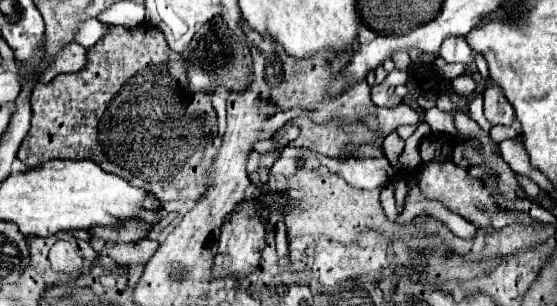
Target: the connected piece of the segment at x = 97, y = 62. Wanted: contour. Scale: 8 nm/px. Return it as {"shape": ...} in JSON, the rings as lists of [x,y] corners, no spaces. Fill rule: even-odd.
{"shape":[[[143,21],[141,25],[131,27],[131,29],[127,29],[127,27],[109,27],[107,33],[93,47],[87,49],[87,63],[81,71],[67,73],[67,75],[57,75],[47,85],[37,83],[33,87],[33,93],[31,93],[31,109],[33,109],[31,129],[29,129],[27,137],[23,139],[23,145],[19,147],[17,159],[23,161],[29,167],[45,163],[49,159],[71,159],[71,161],[73,159],[75,161],[91,159],[101,169],[107,169],[107,173],[115,173],[115,175],[123,177],[125,181],[129,181],[131,185],[135,185],[139,189],[147,189],[147,193],[155,193],[155,197],[159,197],[163,203],[167,203],[167,201],[197,201],[209,185],[207,169],[211,169],[211,161],[215,159],[215,153],[217,153],[217,149],[213,147],[213,135],[217,133],[217,113],[211,105],[213,91],[201,91],[201,93],[189,91],[189,87],[185,83],[185,75],[187,75],[185,69],[187,69],[187,61],[183,59],[183,55],[171,53],[171,47],[167,45],[163,33],[159,33],[159,29],[155,29],[153,25],[147,25],[147,21]]]}

